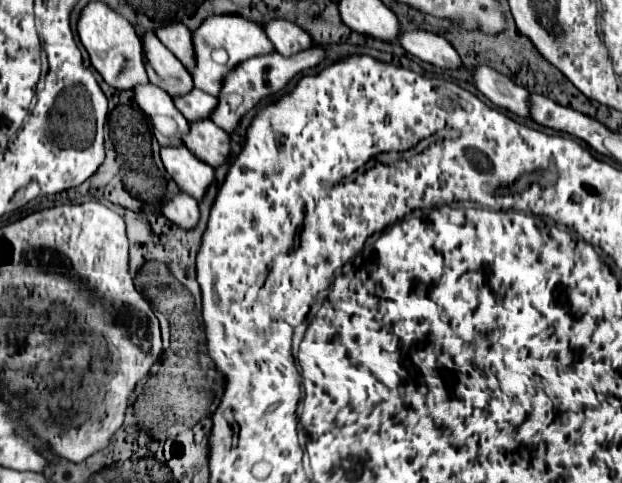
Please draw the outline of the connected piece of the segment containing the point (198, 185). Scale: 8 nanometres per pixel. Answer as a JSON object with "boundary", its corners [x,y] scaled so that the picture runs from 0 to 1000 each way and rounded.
{"boundary":[[[297,298],[259,306],[259,331],[294,398],[314,406],[317,414],[326,410],[342,373],[342,348],[333,335],[320,331]]]}

